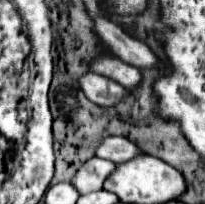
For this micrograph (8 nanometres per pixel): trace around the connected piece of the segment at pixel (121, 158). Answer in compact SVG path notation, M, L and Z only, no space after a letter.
M111 136L111 138L105 138L99 148L97 148L97 156L99 158L105 158L105 160L111 160L111 162L127 162L127 158L135 158L135 156L141 156L143 150L137 148L131 140L127 138L121 138L121 136Z

